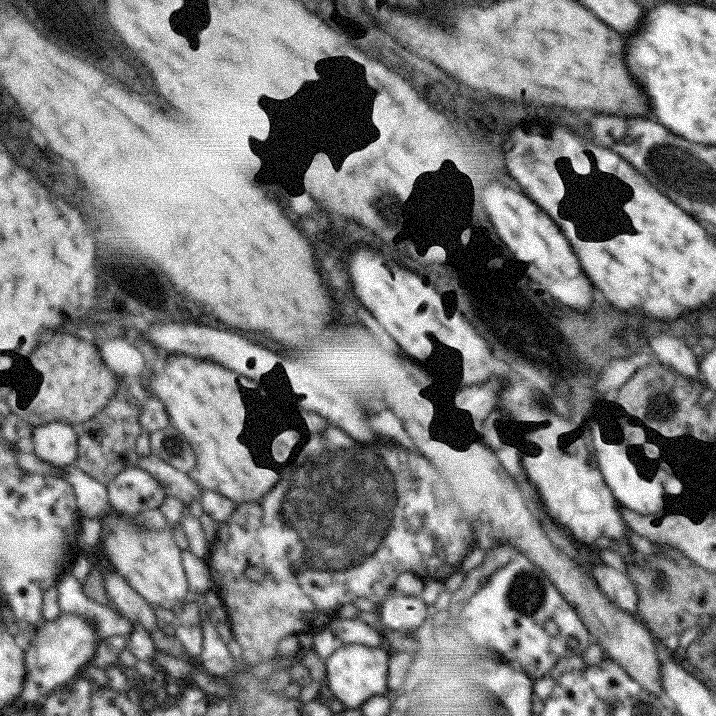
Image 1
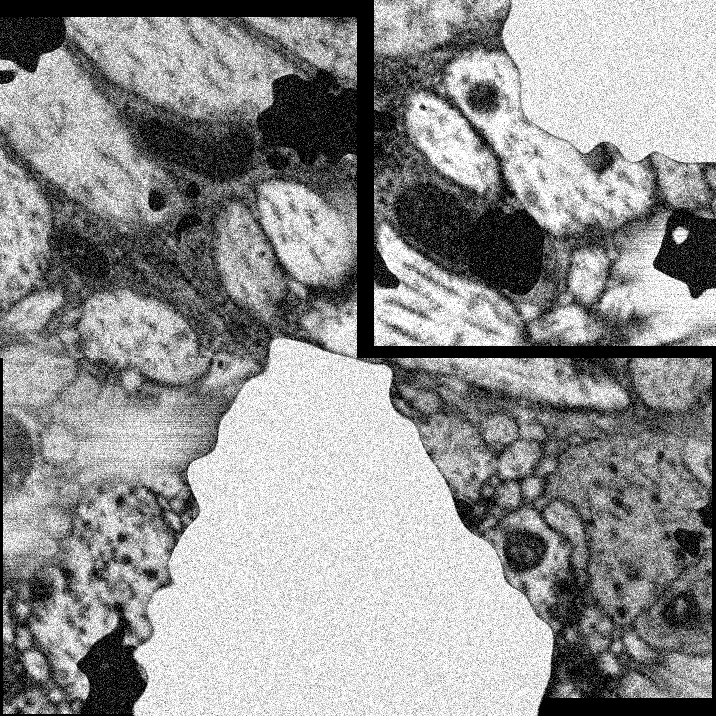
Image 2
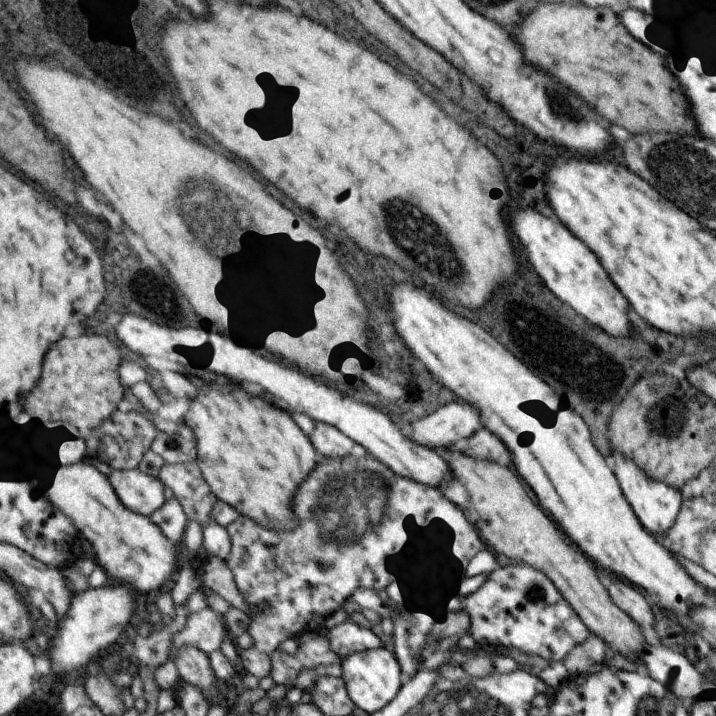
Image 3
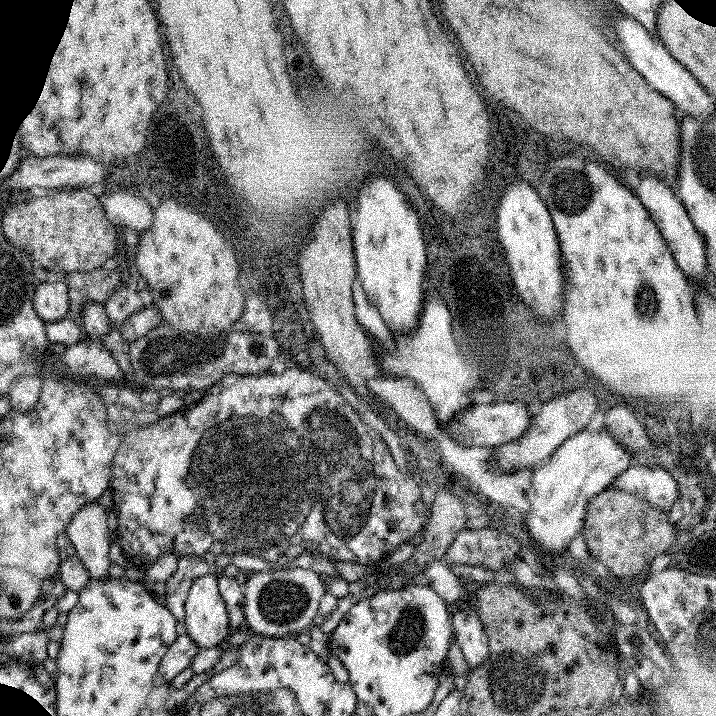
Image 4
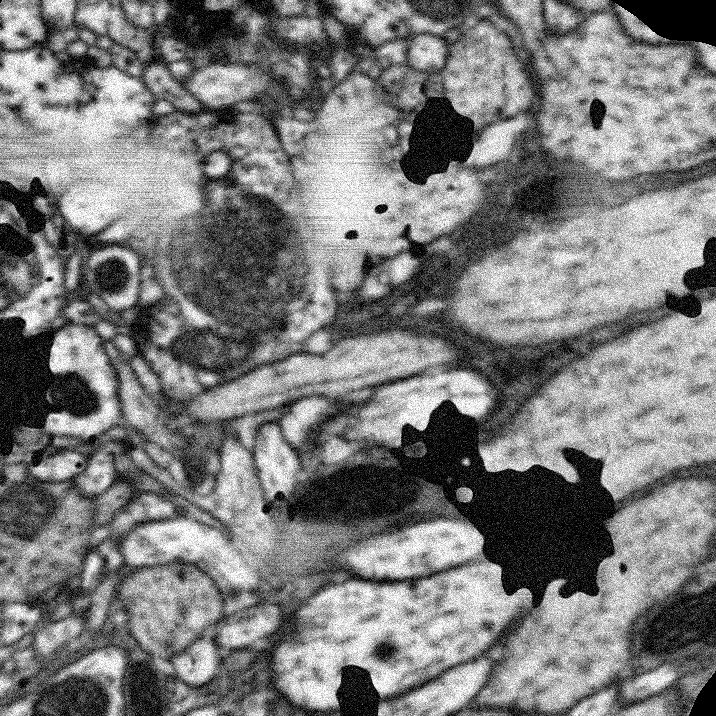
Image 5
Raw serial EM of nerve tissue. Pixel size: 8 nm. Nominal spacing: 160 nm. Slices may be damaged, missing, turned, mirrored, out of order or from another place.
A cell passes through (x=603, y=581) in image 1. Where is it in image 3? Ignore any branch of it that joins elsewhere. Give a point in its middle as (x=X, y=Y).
(x=632, y=601)

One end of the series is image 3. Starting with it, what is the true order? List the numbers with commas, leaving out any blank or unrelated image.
3, 1, 5, 4, 2

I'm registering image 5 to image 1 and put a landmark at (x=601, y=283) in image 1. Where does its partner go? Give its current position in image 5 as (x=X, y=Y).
(x=309, y=607)

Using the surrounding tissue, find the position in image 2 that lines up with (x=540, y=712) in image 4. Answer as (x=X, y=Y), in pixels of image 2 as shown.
(x=673, y=576)

